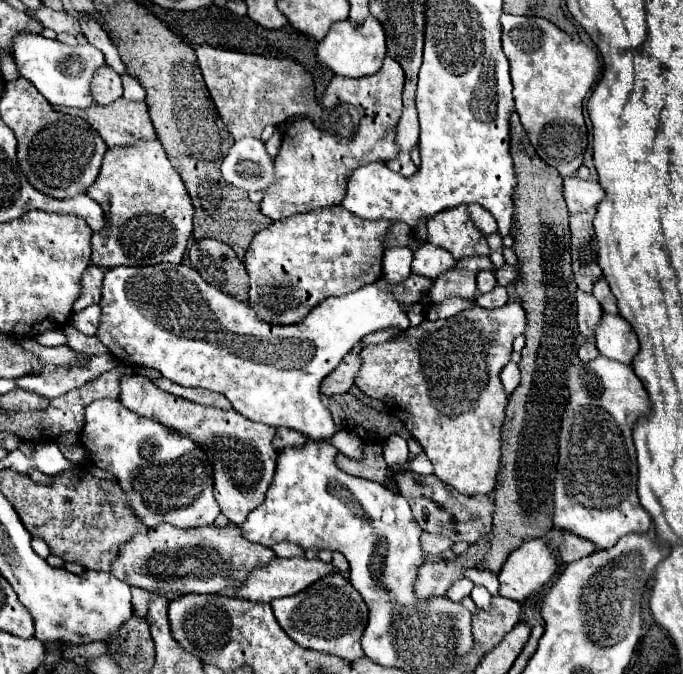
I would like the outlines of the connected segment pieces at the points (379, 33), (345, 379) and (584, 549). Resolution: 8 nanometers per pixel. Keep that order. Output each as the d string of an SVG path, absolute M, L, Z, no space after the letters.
M372 14L368 16L368 20L364 20L364 24L352 24L352 20L348 18L332 24L326 38L318 44L318 60L324 66L328 66L334 74L348 78L374 74L382 66L384 58L386 58L386 32L382 24L376 18L372 18Z
M348 354L344 356L344 360L336 366L334 372L330 372L324 380L322 380L322 394L326 396L334 396L334 394L344 394L350 390L350 386L354 384L354 376L356 370L360 368L360 356L356 354Z
M562 532L562 544L558 546L558 552L564 562L580 560L588 554L592 554L596 546L590 540L584 540L580 536L572 536L572 532Z

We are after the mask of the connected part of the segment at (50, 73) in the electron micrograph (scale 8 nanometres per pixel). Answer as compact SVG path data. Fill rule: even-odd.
M18 34L14 38L14 62L22 78L30 80L38 92L52 102L52 106L72 106L72 108L90 108L94 104L90 84L96 68L100 68L106 58L92 44L66 46L58 40L46 40L38 34Z

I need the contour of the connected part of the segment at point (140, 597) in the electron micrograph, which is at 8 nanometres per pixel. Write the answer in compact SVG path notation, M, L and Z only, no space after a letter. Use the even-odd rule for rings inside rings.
M132 588L132 608L134 614L144 618L148 614L148 602L150 602L150 592L144 592L140 588Z

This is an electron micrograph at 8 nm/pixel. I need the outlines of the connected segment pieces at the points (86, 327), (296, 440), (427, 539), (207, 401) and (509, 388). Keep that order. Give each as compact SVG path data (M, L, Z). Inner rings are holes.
M92 304L92 306L84 308L82 312L74 312L68 318L68 326L80 330L82 334L94 336L96 330L98 330L98 320L100 320L100 306L98 304Z
M276 428L276 436L274 436L274 448L282 450L288 446L304 446L306 436L300 436L300 432L292 432L290 428Z
M422 532L420 546L422 546L422 550L426 554L442 554L442 552L446 552L446 550L452 548L452 540L448 540L446 536L440 536L440 534Z
M160 378L154 384L160 386L164 392L170 392L174 396L186 398L186 400L190 400L194 404L216 406L216 408L222 408L222 410L230 410L232 408L232 404L228 404L228 398L220 396L216 392L208 392L208 390L200 390L200 388L184 388L180 384L172 384L172 380L168 380L168 378Z
M508 362L508 364L502 368L502 372L500 372L500 380L502 380L502 384L504 384L506 392L508 392L508 394L512 394L512 392L514 392L514 388L518 386L518 380L520 380L518 364L516 364L516 362Z

